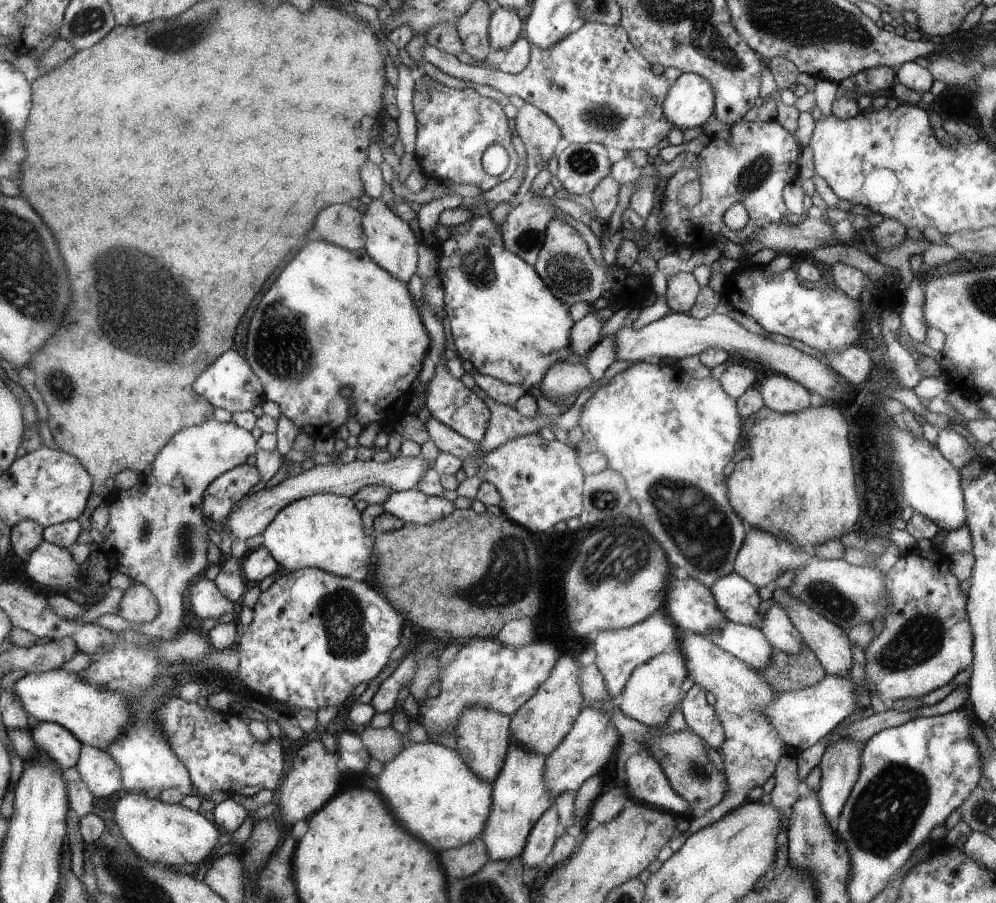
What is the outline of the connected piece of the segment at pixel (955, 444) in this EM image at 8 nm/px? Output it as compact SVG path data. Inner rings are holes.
M949 426L939 432L937 449L958 470L978 456L974 447L970 445L970 441L964 437L964 433L955 426Z

